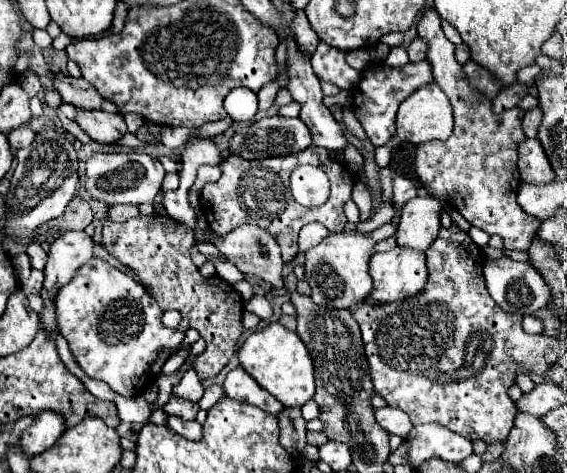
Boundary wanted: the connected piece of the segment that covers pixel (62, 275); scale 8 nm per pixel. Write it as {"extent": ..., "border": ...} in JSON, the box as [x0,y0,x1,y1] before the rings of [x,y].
{"extent":[43,230,93,332],"border":[[[69,230],[63,236],[55,238],[49,246],[49,260],[45,266],[45,282],[43,282],[43,322],[45,332],[57,332],[55,326],[55,306],[53,298],[57,294],[57,288],[67,284],[77,268],[85,264],[85,260],[93,258],[93,240],[85,232]]]}

